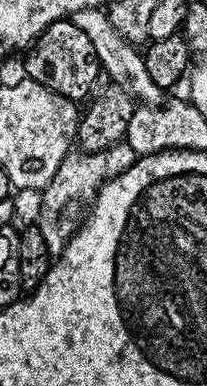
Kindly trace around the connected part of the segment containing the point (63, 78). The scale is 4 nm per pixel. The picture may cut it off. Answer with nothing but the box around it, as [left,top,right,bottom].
[24,18,99,102]

